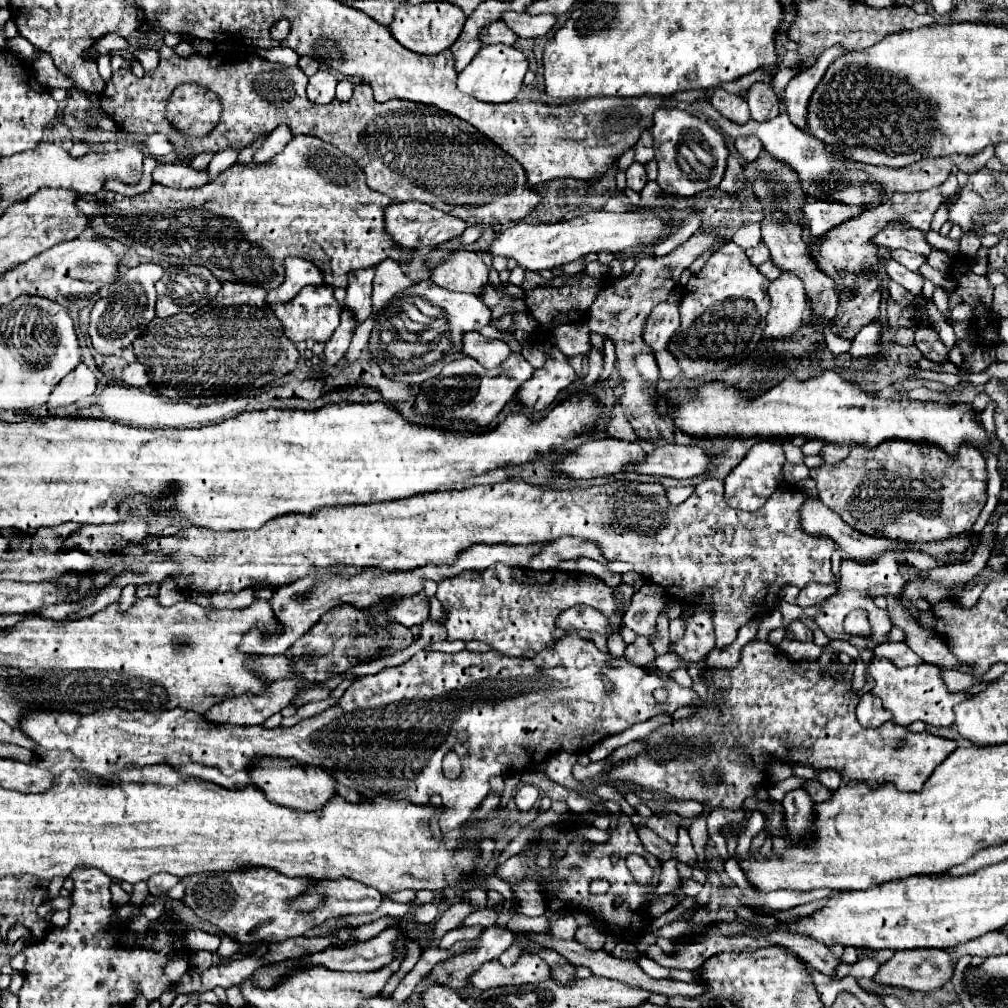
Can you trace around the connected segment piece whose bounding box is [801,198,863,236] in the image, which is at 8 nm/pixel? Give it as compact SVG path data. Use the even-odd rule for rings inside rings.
M813 198L801 208L803 216L807 218L807 226L811 230L811 236L821 236L831 230L831 226L837 226L855 214L863 212L861 206L847 206L841 202L829 202L829 200L817 200Z

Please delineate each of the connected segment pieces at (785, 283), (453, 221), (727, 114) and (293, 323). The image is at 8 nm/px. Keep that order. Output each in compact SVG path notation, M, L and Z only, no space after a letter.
M781 274L779 280L769 286L771 310L765 318L767 326L763 338L769 340L789 340L799 326L807 322L807 298L803 294L803 284L791 274Z
M403 202L403 204L387 206L385 220L387 220L387 224L385 224L387 232L395 238L395 242L399 242L401 246L413 248L413 250L423 250L423 254L431 252L433 246L461 238L461 234L467 228L467 224L461 218L455 218L451 214L445 214L445 212L435 210L421 202Z
M721 88L715 90L713 98L711 98L711 104L715 110L719 110L719 114L735 124L745 124L751 116L749 116L749 106L747 106L747 100L739 94L731 94L731 92L725 92Z
M305 286L291 302L287 304L273 304L271 306L275 316L281 320L285 328L285 336L291 342L301 342L301 340L315 340L315 342L327 342L335 328L339 326L339 316L341 316L341 306L333 296L331 286Z

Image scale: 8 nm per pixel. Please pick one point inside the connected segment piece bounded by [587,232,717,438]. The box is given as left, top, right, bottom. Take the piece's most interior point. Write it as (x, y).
(618, 314)

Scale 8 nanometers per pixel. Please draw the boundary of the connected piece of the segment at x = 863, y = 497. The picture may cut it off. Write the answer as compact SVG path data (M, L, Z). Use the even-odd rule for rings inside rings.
M889 438L875 448L851 446L851 452L845 460L833 466L823 464L811 470L811 478L817 482L823 504L831 506L831 510L835 510L853 530L869 536L887 536L907 542L931 542L959 534L959 530L971 530L987 502L987 460L983 452L975 450L971 444L959 446L955 456L945 454L935 444L901 438ZM911 448L919 450L919 456L911 456Z

